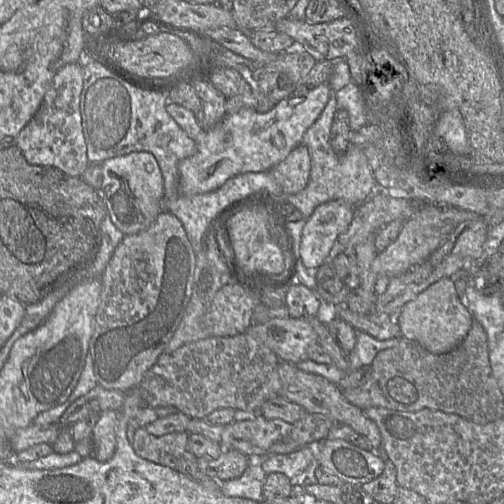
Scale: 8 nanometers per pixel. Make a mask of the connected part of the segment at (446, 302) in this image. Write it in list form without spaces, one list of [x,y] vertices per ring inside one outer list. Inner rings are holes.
[[[450,277],[441,278],[430,285],[407,302],[393,319],[397,322],[403,338],[417,342],[435,355],[446,354],[456,348],[472,325],[472,315],[462,304],[455,289],[454,279]]]

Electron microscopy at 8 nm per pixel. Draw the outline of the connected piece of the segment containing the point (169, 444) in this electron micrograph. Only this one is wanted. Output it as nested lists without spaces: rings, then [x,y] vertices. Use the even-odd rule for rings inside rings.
[[[140,427],[131,445],[139,457],[167,466],[208,489],[220,490],[220,482],[204,474],[198,467],[198,458],[187,450],[188,438],[187,431],[154,436]]]

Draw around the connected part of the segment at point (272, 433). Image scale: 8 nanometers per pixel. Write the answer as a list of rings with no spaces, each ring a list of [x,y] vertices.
[[[260,413],[246,421],[232,421],[223,428],[220,445],[225,450],[237,450],[245,455],[264,455],[277,441],[289,434],[292,425],[280,419],[266,419]]]

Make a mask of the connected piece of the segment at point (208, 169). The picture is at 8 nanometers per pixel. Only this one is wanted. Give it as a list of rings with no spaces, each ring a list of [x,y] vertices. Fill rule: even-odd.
[[[329,83],[311,89],[296,89],[267,112],[241,108],[200,135],[196,152],[178,166],[179,195],[196,195],[214,191],[230,178],[244,173],[271,170],[299,144],[307,129],[325,108],[331,94]]]

